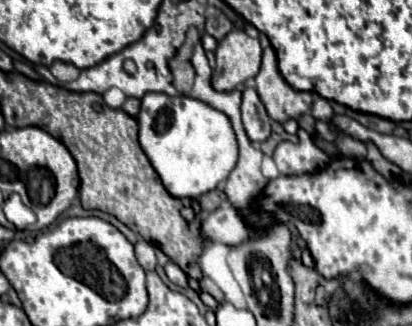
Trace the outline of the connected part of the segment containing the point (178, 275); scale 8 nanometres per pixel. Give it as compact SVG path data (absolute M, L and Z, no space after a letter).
M167 262L167 264L165 264L165 274L167 274L167 278L169 278L173 284L177 284L177 286L181 286L181 288L187 288L187 276L185 276L185 272L183 272L175 262Z

